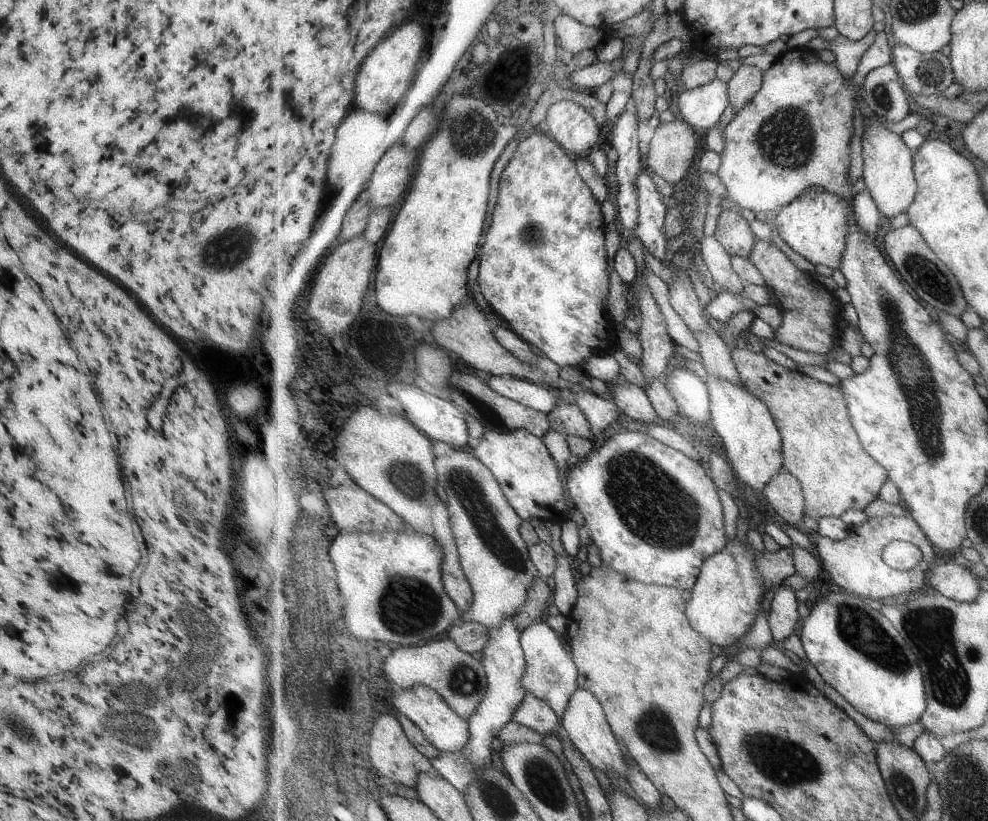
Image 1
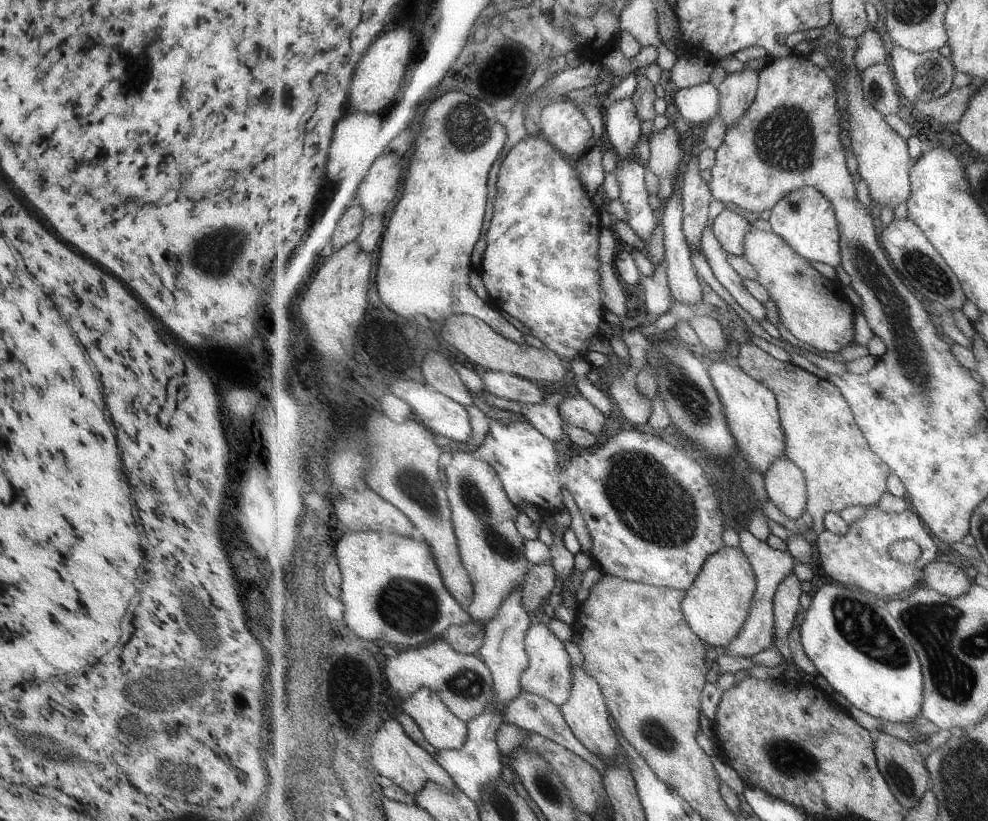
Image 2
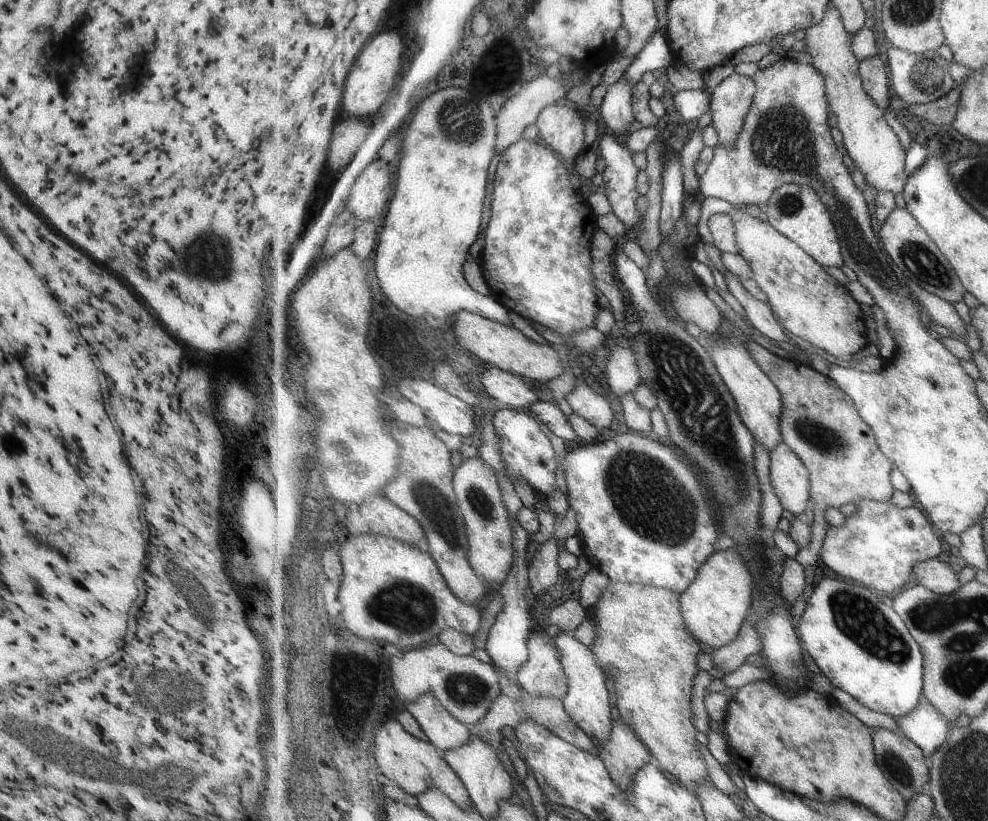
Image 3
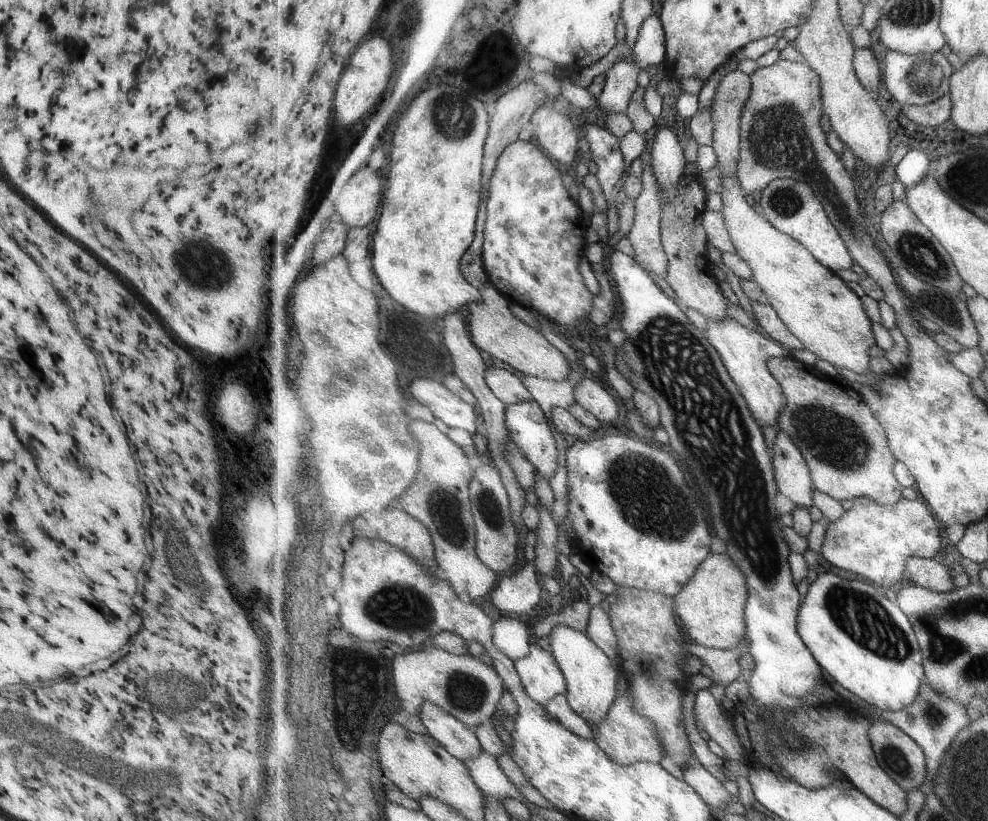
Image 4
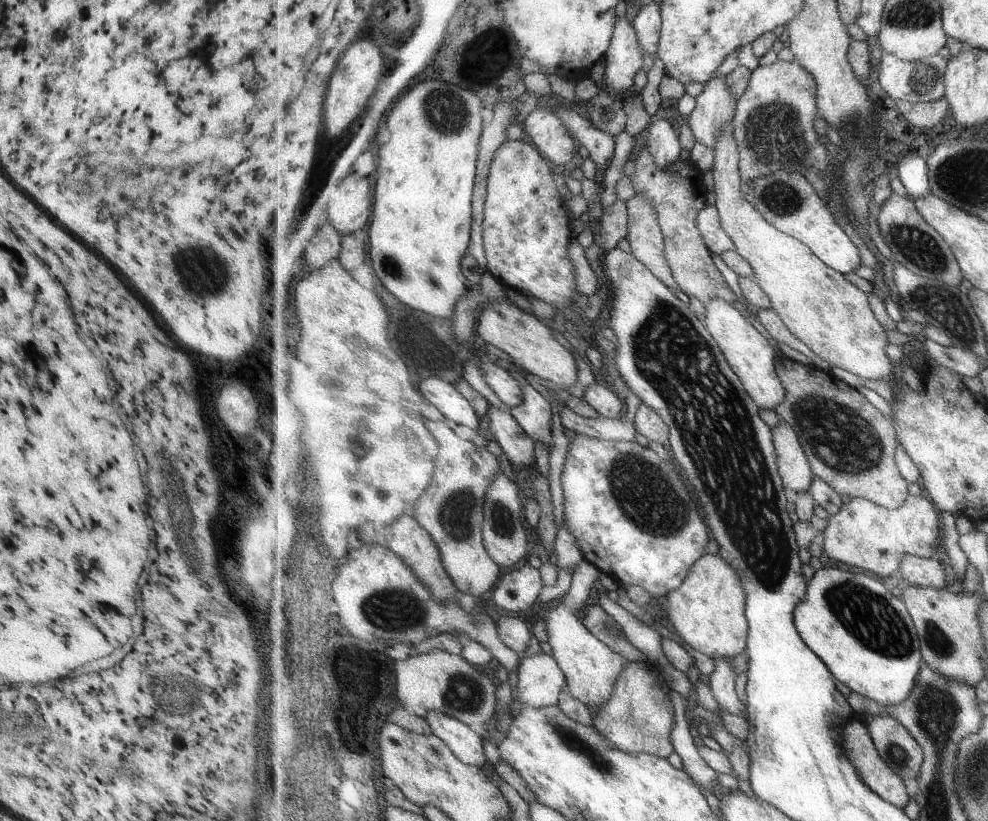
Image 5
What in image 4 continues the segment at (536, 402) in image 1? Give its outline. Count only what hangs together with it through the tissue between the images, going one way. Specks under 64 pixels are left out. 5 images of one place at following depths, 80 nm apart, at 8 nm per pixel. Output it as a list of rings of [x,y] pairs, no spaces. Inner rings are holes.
[[[487,368],[485,380],[495,395],[509,407],[515,407],[525,399],[533,398],[523,380],[517,374],[507,371],[507,368]]]

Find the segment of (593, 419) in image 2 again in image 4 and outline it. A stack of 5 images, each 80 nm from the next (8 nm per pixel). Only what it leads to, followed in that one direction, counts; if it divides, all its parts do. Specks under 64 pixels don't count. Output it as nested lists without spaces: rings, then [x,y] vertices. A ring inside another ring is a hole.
[[[583,378],[575,388],[575,396],[577,396],[577,404],[581,404],[585,410],[595,414],[605,427],[621,414],[617,400],[607,392],[606,388],[591,378]]]

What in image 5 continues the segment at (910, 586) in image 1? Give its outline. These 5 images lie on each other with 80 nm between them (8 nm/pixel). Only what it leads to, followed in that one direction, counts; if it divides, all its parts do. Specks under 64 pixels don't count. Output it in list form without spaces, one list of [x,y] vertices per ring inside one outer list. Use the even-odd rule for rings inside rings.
[[[909,495],[908,499],[896,509],[890,509],[865,497],[852,498],[839,514],[829,517],[828,526],[821,534],[827,556],[837,562],[869,570],[874,576],[896,577],[899,574],[901,561],[905,555],[933,558],[938,546],[938,538],[942,532],[940,512],[934,502],[925,495]]]

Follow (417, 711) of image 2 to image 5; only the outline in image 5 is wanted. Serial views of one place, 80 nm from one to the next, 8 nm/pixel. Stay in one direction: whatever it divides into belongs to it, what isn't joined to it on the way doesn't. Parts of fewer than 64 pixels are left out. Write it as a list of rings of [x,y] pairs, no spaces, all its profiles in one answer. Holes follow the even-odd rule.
[[[429,711],[426,718],[434,734],[452,748],[459,760],[478,767],[487,764],[485,740],[478,729],[441,711]]]

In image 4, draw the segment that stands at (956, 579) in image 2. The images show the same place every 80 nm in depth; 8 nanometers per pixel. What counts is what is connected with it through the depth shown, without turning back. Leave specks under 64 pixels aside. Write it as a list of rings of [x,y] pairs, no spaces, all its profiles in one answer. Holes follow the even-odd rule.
[[[913,557],[908,560],[906,581],[942,592],[953,590],[953,578],[947,565],[934,559]]]

